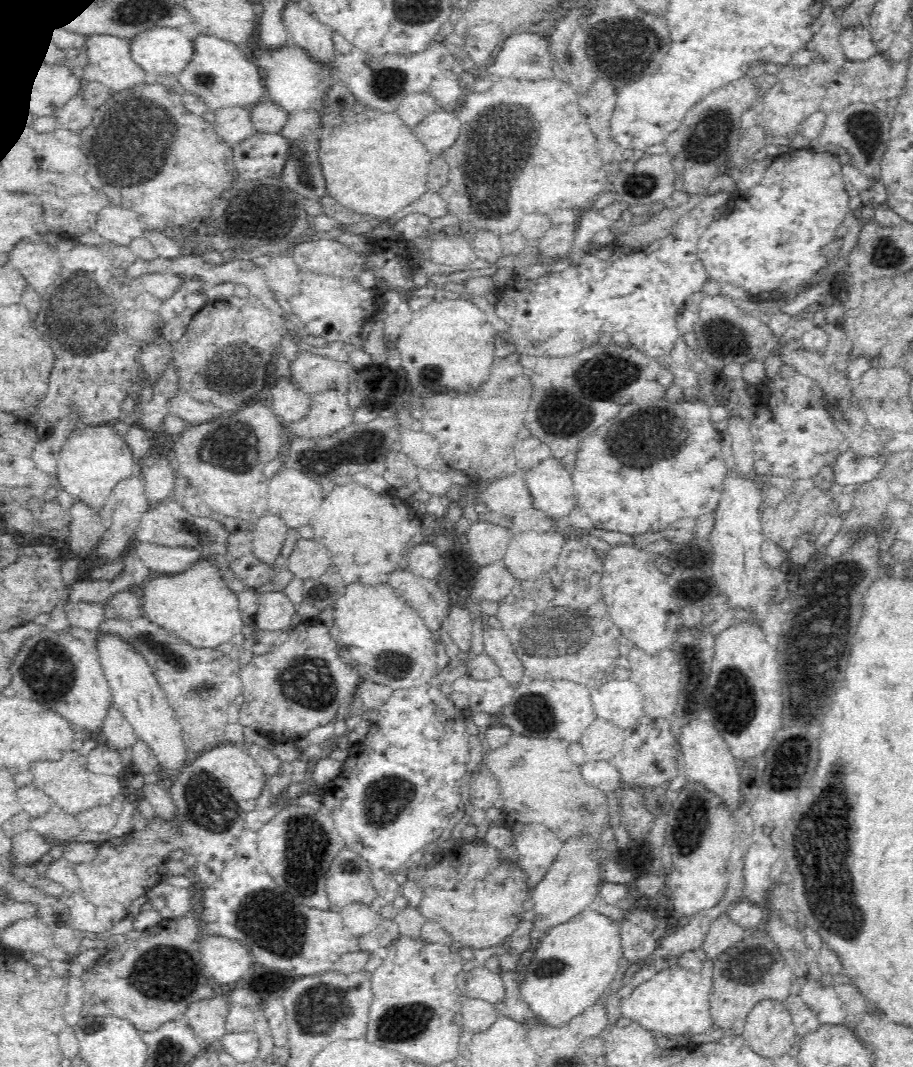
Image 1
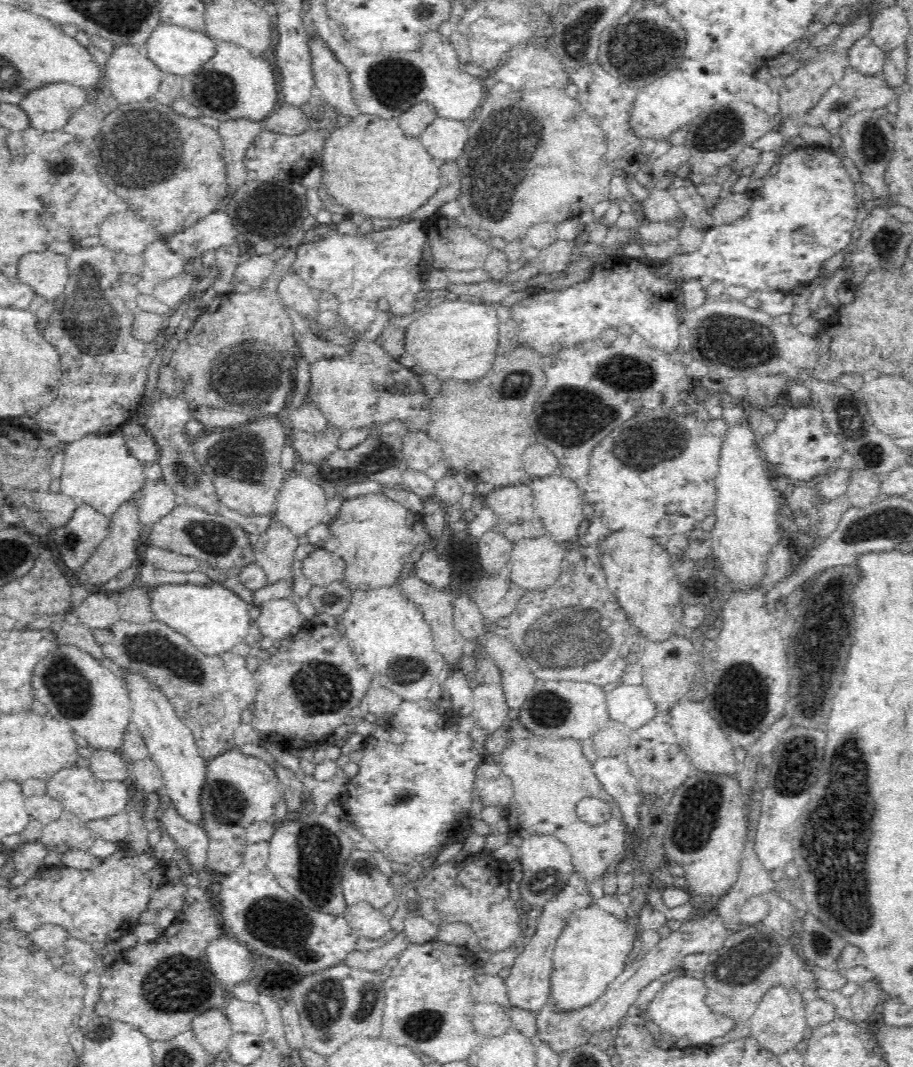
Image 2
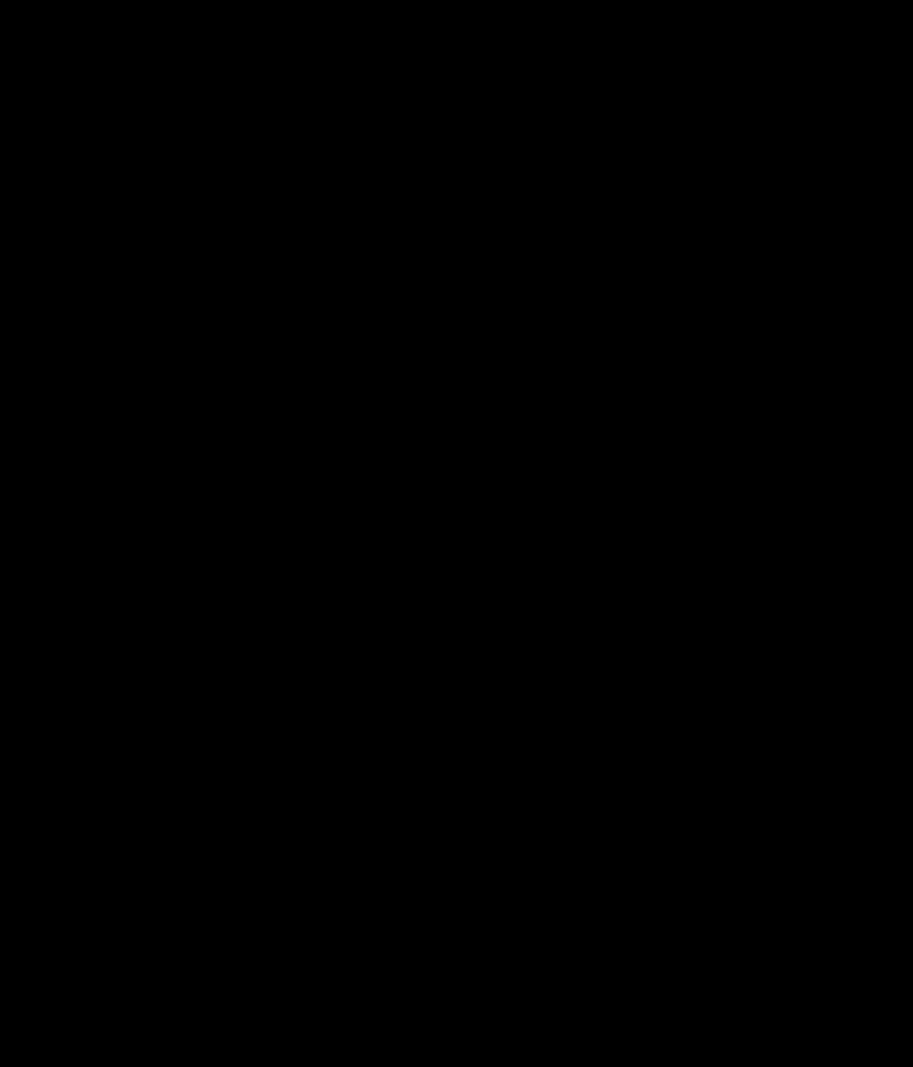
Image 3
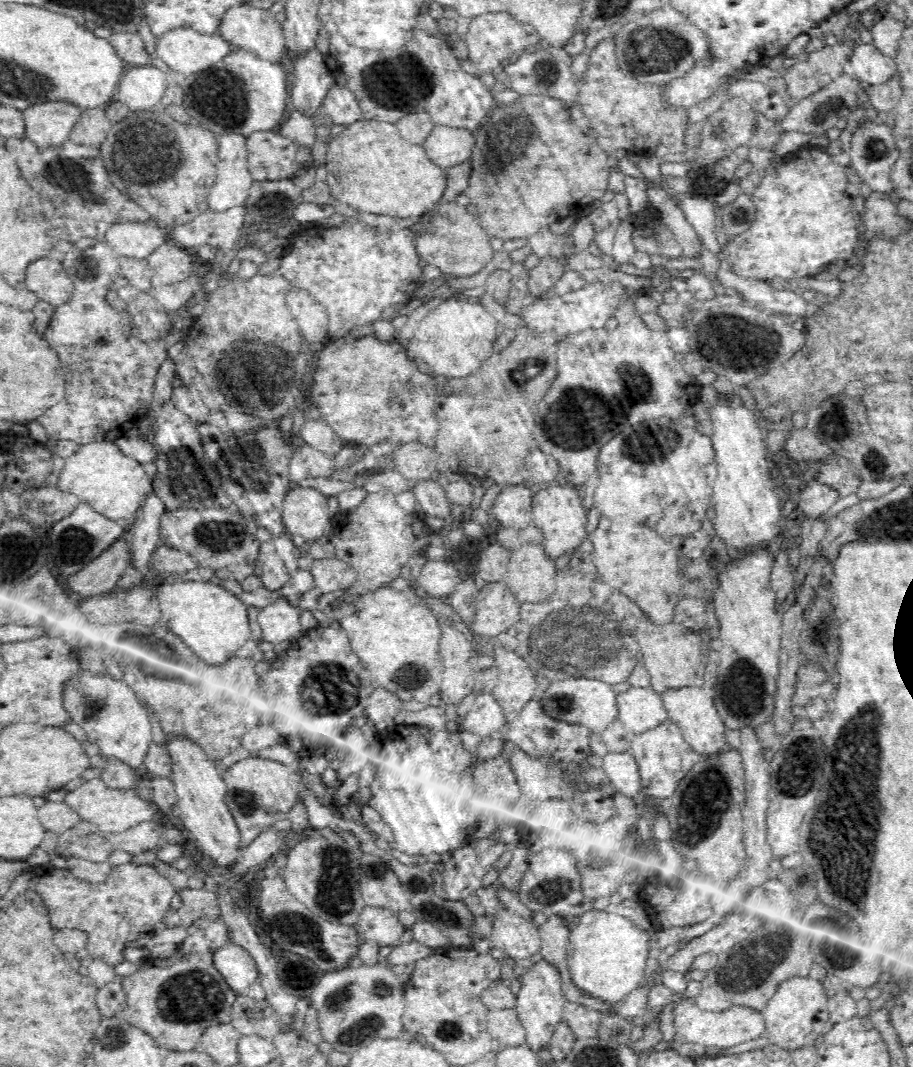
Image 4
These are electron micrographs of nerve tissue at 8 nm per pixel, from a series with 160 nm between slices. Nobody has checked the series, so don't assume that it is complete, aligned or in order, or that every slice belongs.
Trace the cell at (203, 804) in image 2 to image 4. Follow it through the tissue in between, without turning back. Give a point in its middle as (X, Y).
(259, 792)

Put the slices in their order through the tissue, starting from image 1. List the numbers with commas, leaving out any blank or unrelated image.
1, 2, 4

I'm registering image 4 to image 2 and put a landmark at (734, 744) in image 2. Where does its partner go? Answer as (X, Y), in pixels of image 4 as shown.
(729, 742)

